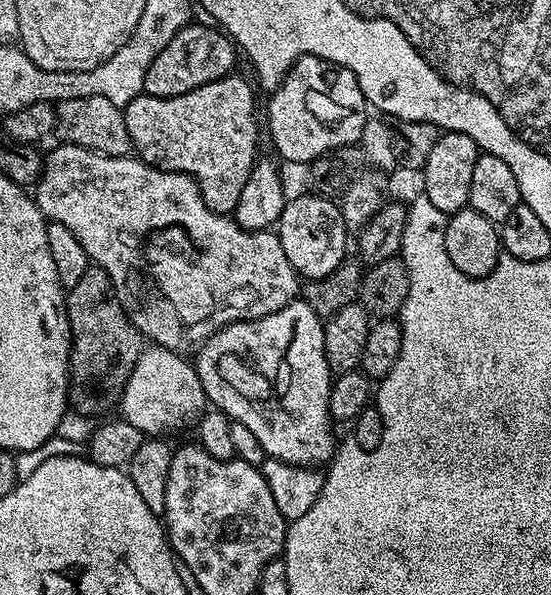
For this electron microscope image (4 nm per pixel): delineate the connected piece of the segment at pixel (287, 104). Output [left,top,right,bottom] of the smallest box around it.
[266,54,368,164]

